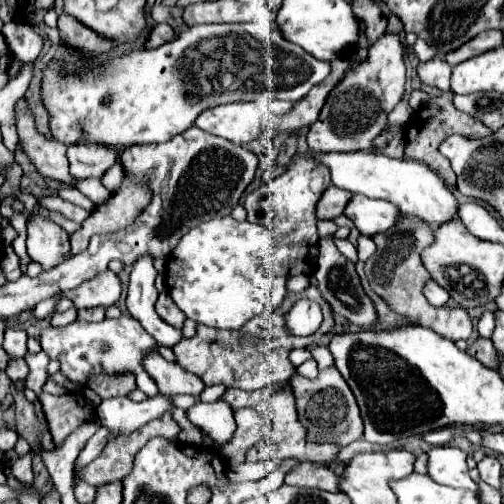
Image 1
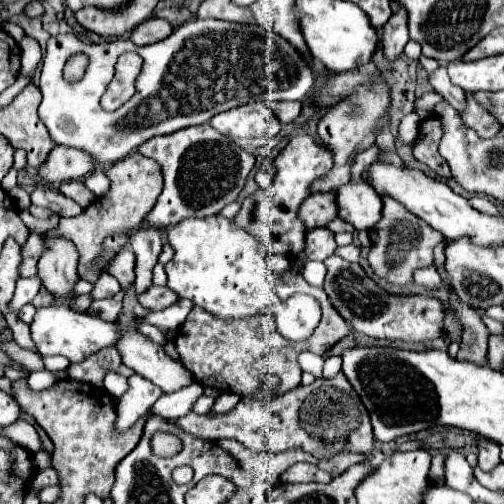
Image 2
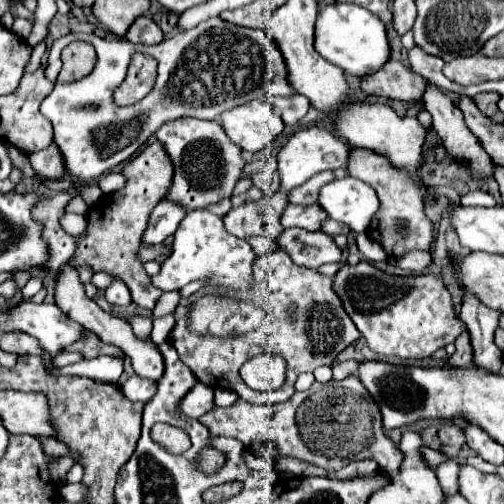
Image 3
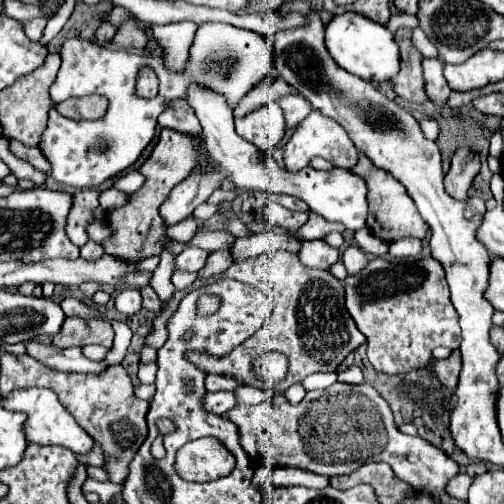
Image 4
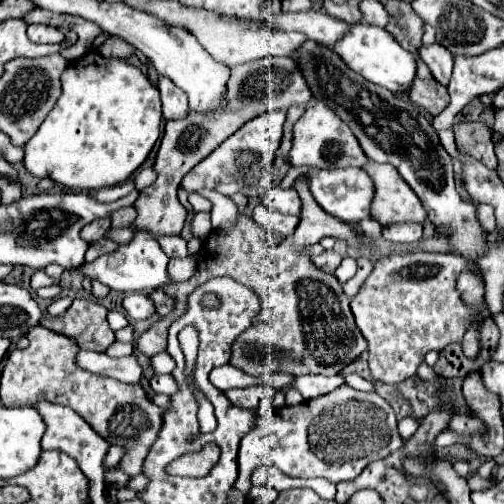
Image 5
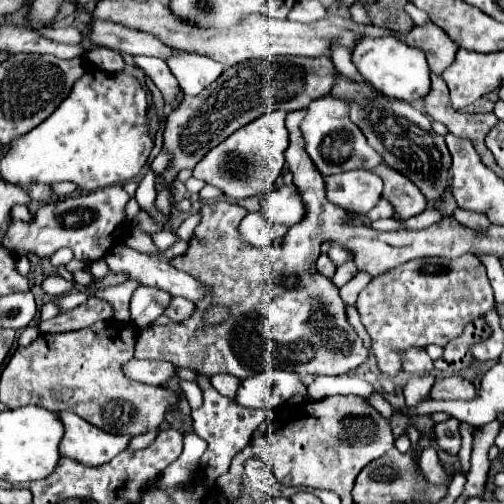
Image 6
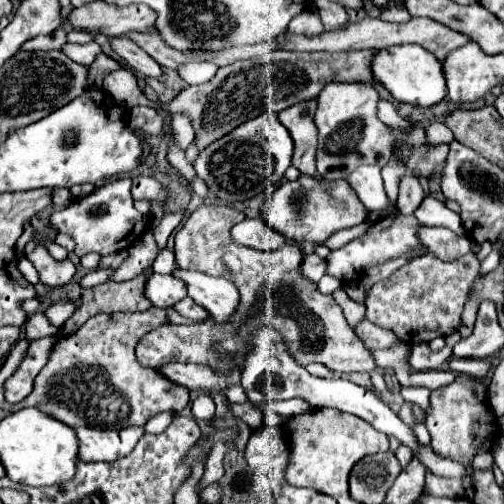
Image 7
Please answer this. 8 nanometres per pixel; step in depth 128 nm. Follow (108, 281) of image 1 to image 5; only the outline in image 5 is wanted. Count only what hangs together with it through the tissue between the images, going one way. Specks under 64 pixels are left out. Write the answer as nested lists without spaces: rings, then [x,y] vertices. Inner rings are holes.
[[[132,292],[124,298],[124,308],[128,312],[128,316],[132,320],[146,320],[146,318],[152,318],[156,308],[154,308],[154,302],[150,300],[148,294],[142,294],[142,292]]]

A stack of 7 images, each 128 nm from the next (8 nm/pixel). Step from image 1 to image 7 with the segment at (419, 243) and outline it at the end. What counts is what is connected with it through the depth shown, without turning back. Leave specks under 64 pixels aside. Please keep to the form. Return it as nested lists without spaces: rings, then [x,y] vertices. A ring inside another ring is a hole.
[[[406,174],[400,182],[400,194],[398,194],[398,212],[400,214],[414,214],[414,210],[420,206],[420,202],[424,200],[424,190],[420,186],[420,182]]]

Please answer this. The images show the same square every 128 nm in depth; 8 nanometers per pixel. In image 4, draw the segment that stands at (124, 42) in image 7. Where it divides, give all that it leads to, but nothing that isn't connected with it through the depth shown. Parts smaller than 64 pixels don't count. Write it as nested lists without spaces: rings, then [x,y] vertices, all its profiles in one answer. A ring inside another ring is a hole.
[[[184,100],[168,102],[166,110],[158,116],[158,124],[162,128],[172,128],[172,130],[178,130],[178,132],[184,132],[184,134],[202,136],[196,114],[192,112],[192,108],[188,108],[188,104]]]

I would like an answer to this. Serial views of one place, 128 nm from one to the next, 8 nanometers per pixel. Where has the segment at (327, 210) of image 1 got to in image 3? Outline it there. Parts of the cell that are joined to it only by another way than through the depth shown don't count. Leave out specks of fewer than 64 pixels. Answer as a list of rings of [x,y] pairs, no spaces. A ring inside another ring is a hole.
[[[288,204],[288,208],[282,212],[280,216],[280,224],[284,228],[304,228],[304,230],[318,230],[320,222],[328,218],[324,216],[324,210],[314,204],[314,206],[296,206],[296,204]]]

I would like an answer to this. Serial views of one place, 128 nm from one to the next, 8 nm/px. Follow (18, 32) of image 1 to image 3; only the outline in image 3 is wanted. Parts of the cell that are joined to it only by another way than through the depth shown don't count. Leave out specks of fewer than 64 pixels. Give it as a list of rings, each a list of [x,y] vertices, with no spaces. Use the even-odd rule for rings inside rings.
[[[208,18],[200,22],[192,32],[180,32],[172,38],[162,40],[156,46],[146,46],[146,44],[132,44],[128,40],[104,40],[96,34],[76,34],[70,32],[54,42],[50,48],[48,56],[48,68],[46,76],[54,82],[52,92],[44,98],[42,102],[42,114],[52,122],[54,126],[54,144],[58,146],[66,174],[72,178],[78,178],[82,182],[92,182],[98,180],[102,174],[110,172],[114,166],[126,162],[158,128],[160,124],[166,124],[168,120],[176,120],[180,116],[192,116],[200,120],[220,120],[220,114],[224,110],[242,106],[254,98],[262,98],[262,94],[268,96],[290,96],[294,94],[292,86],[288,84],[288,74],[284,68],[284,58],[280,56],[280,50],[276,42],[264,32],[264,30],[254,30],[254,28],[242,28],[230,22],[224,22],[222,18]],[[74,40],[90,42],[96,50],[96,66],[94,70],[74,82],[58,82],[58,74],[62,68],[60,52]],[[134,52],[148,54],[158,60],[158,78],[154,84],[154,90],[142,98],[140,102],[132,106],[116,106],[116,104],[102,104],[102,102],[112,102],[112,94],[125,78],[128,64],[132,60]]]

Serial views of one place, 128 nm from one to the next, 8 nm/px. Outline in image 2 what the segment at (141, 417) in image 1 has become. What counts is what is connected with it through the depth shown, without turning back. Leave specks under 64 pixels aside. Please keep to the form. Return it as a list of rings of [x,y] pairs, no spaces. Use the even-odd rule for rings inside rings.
[[[192,382],[190,386],[184,386],[172,394],[164,394],[152,408],[150,412],[156,412],[164,416],[166,420],[178,420],[186,414],[192,412],[194,402],[204,394],[204,386]]]

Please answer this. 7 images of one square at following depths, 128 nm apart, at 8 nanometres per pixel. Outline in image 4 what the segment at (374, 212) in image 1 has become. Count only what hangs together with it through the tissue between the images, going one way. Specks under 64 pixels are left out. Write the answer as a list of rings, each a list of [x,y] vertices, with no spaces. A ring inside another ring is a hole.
[[[190,84],[186,90],[186,98],[200,120],[204,142],[210,156],[220,166],[224,166],[224,170],[232,176],[232,184],[236,190],[266,190],[276,194],[290,194],[302,198],[310,206],[310,210],[316,210],[316,214],[324,216],[330,222],[340,222],[348,230],[360,230],[366,226],[366,214],[368,214],[366,184],[358,174],[350,172],[348,168],[314,170],[310,166],[302,168],[300,172],[288,172],[286,168],[280,168],[272,156],[236,136],[232,108],[228,106],[222,94],[206,86]]]

